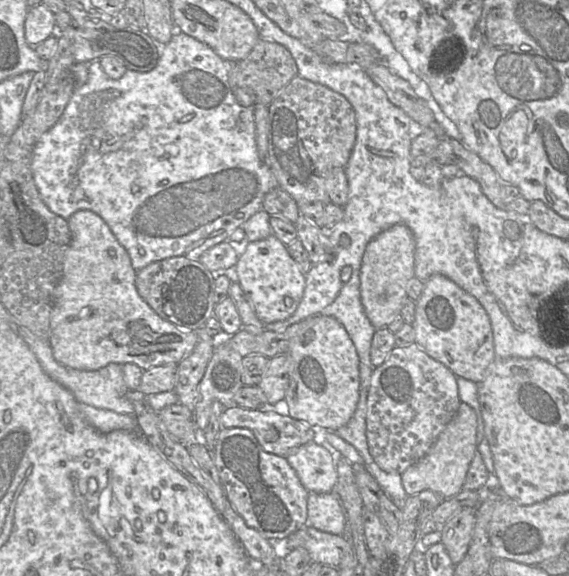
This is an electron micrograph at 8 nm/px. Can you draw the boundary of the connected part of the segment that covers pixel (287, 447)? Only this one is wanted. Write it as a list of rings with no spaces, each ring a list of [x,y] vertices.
[[[230,407],[222,413],[220,418],[222,428],[247,428],[252,431],[261,447],[268,453],[287,457],[298,447],[313,441],[313,426],[307,422],[283,416],[272,411],[250,410],[243,407]]]

